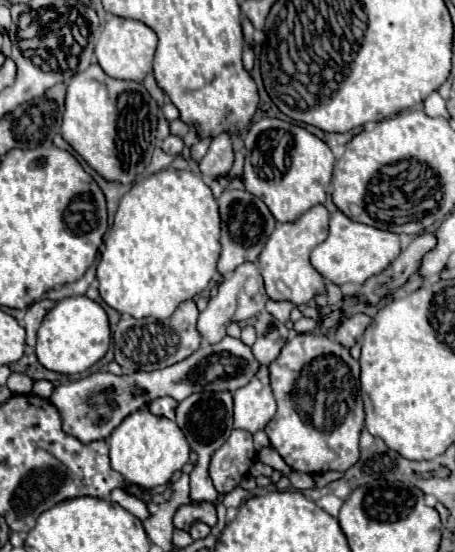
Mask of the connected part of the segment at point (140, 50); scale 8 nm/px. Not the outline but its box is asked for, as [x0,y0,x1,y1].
[94,16,158,82]

